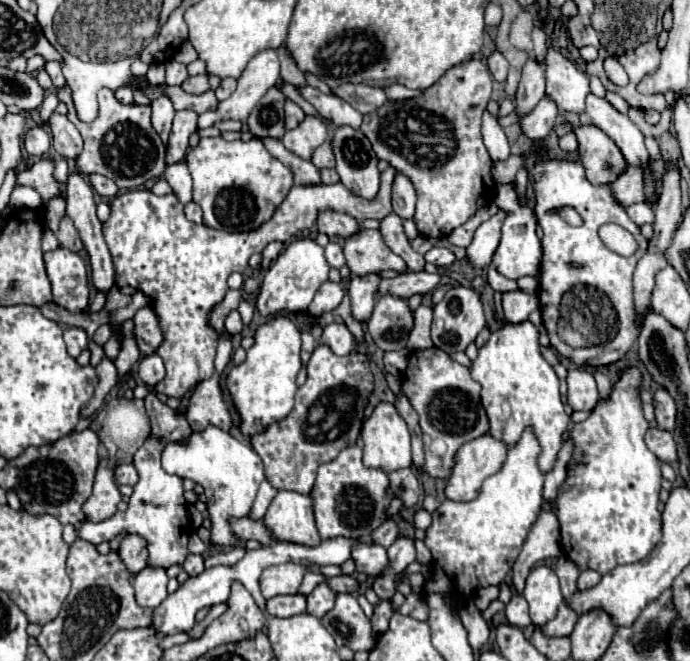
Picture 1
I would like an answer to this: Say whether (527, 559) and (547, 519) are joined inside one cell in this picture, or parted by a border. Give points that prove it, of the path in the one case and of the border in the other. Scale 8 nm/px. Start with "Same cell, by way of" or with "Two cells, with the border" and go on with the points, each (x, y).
Same cell, by way of (542, 541)

